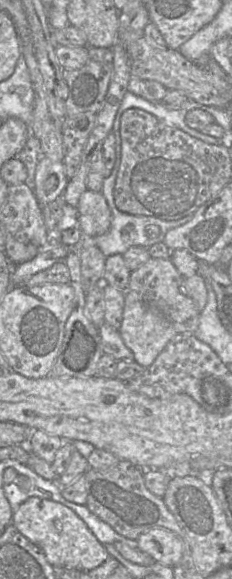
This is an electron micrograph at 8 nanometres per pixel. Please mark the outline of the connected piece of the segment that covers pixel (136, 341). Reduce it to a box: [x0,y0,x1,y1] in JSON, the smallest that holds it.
[118,290,177,368]

